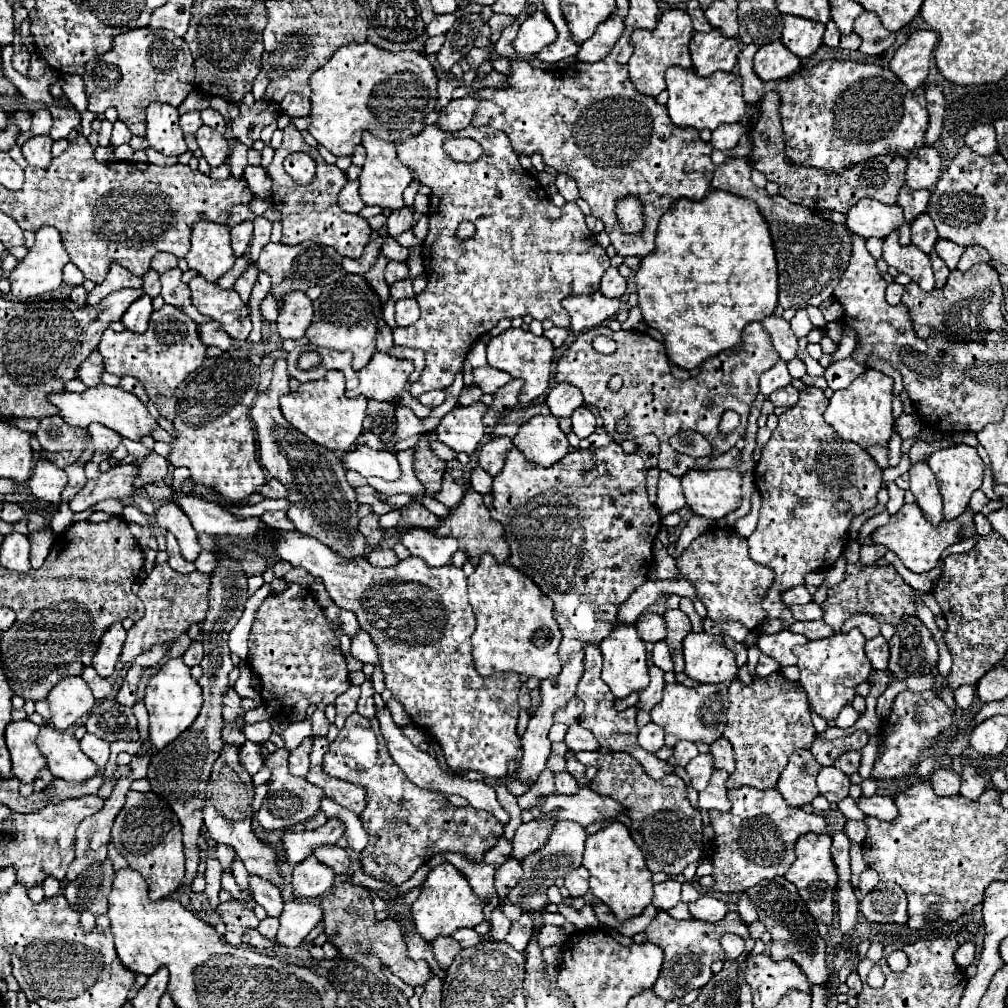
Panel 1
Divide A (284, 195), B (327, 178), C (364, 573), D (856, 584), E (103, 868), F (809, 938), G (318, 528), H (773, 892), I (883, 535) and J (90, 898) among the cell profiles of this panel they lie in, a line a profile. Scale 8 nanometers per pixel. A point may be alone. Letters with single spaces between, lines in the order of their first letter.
A B
C
D
E J
F H
G
I

